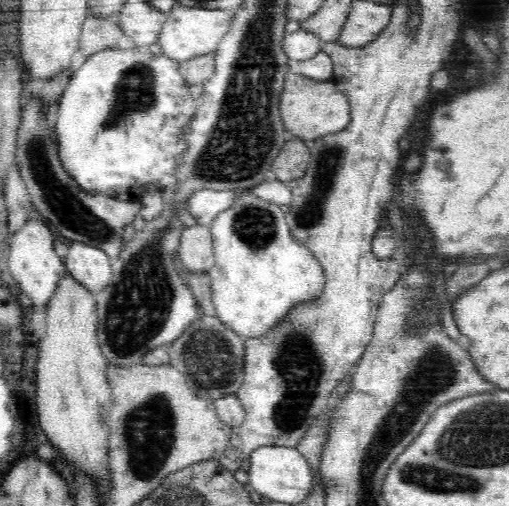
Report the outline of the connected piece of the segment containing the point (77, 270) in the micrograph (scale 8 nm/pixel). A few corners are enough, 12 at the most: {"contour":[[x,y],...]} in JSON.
{"contour":[[72,242],[62,261],[93,295],[113,276],[99,247]]}

